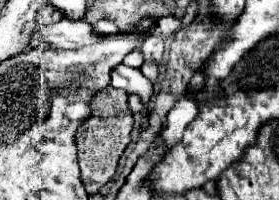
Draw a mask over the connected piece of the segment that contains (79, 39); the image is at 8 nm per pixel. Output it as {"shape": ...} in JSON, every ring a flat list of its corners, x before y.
{"shape":[[59,20,55,24,37,24,37,36,49,48,81,48,97,40,97,32,85,20]]}

